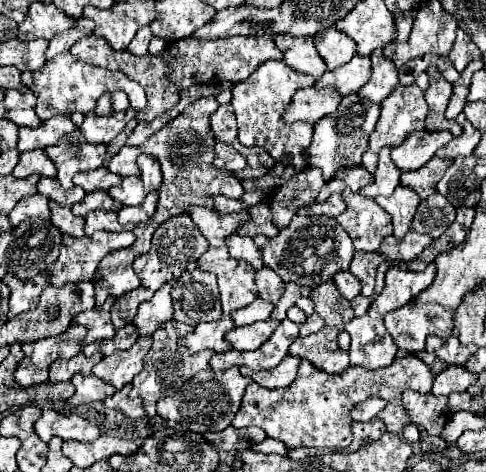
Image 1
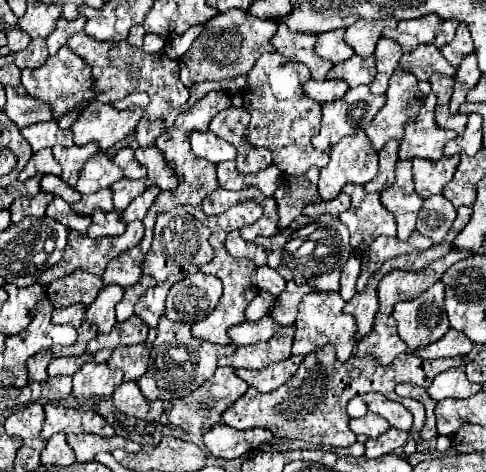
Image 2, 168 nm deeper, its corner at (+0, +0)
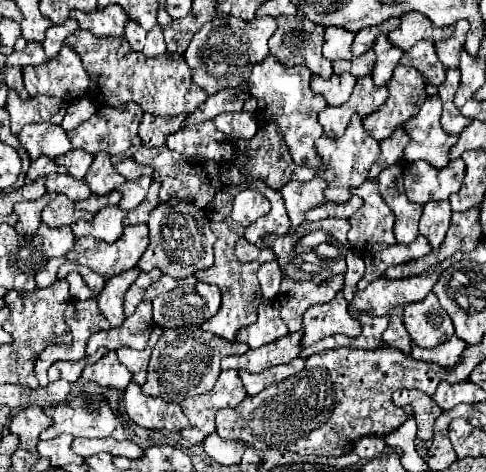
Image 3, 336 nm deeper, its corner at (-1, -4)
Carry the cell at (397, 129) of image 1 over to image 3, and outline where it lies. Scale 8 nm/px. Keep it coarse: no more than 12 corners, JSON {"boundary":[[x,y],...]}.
{"boundary":[[398,65],[388,101],[368,115],[364,129],[388,139],[420,111],[426,83]]}

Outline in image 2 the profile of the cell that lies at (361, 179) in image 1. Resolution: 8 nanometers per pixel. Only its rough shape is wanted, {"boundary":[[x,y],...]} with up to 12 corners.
{"boundary":[[365,131],[335,143],[321,169],[319,195],[377,175],[377,151]]}

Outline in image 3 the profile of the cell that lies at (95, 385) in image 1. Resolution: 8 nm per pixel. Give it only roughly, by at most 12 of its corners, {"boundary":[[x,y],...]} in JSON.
{"boundary":[[116,351],[82,371],[82,379],[126,389],[132,375]]}

